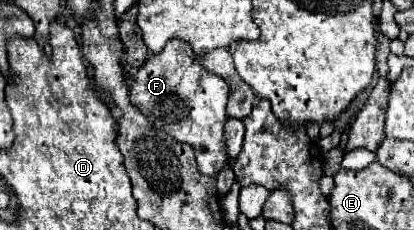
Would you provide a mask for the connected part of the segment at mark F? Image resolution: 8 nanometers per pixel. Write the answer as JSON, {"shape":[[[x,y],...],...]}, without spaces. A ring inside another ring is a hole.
{"shape":[[[171,38],[171,42],[167,42],[159,54],[149,56],[137,70],[129,86],[129,98],[131,104],[141,110],[155,128],[195,150],[195,160],[201,174],[215,176],[229,164],[223,140],[223,126],[227,120],[227,90],[225,80],[207,72],[187,42]]]}

